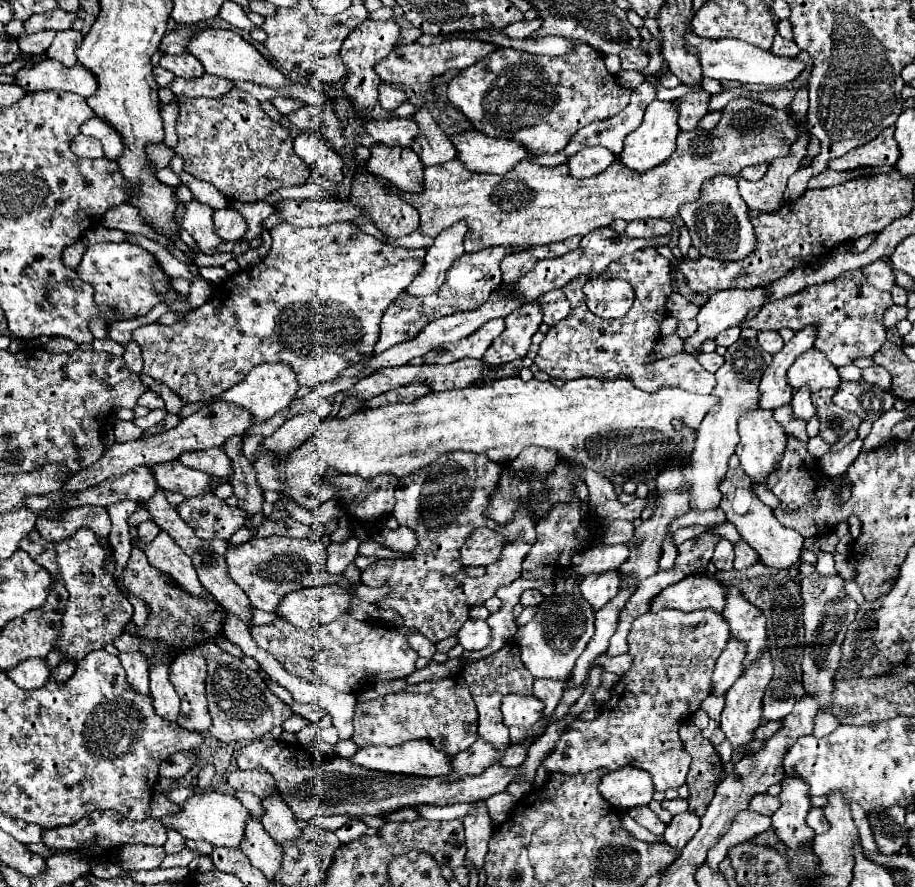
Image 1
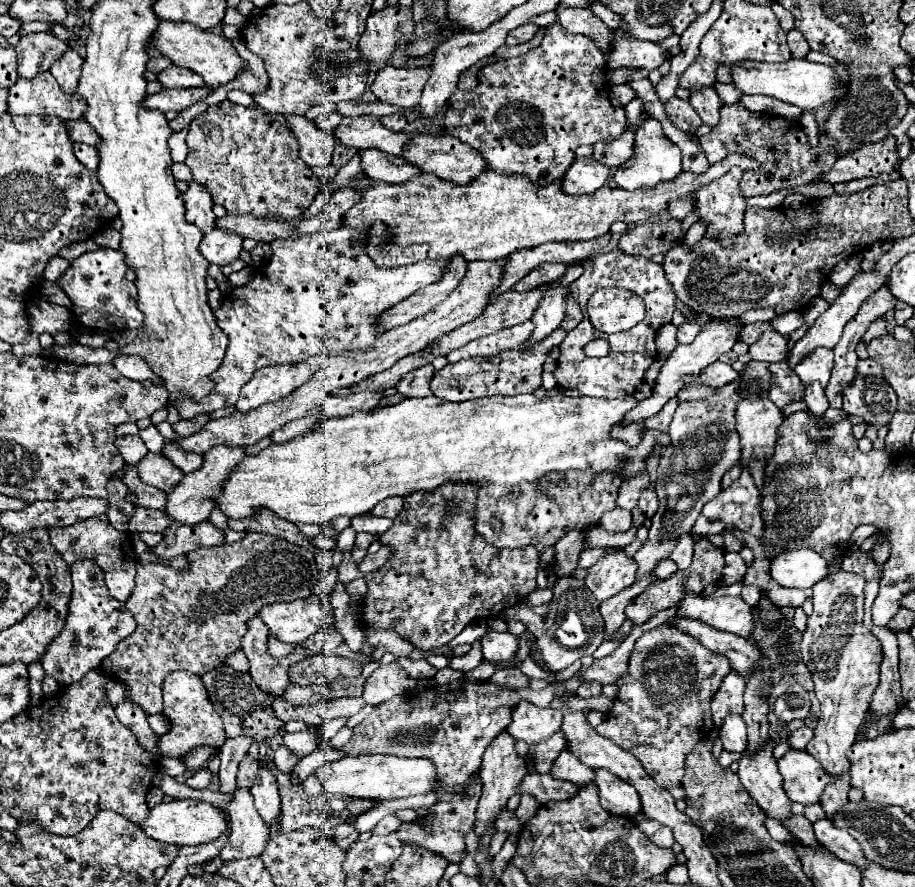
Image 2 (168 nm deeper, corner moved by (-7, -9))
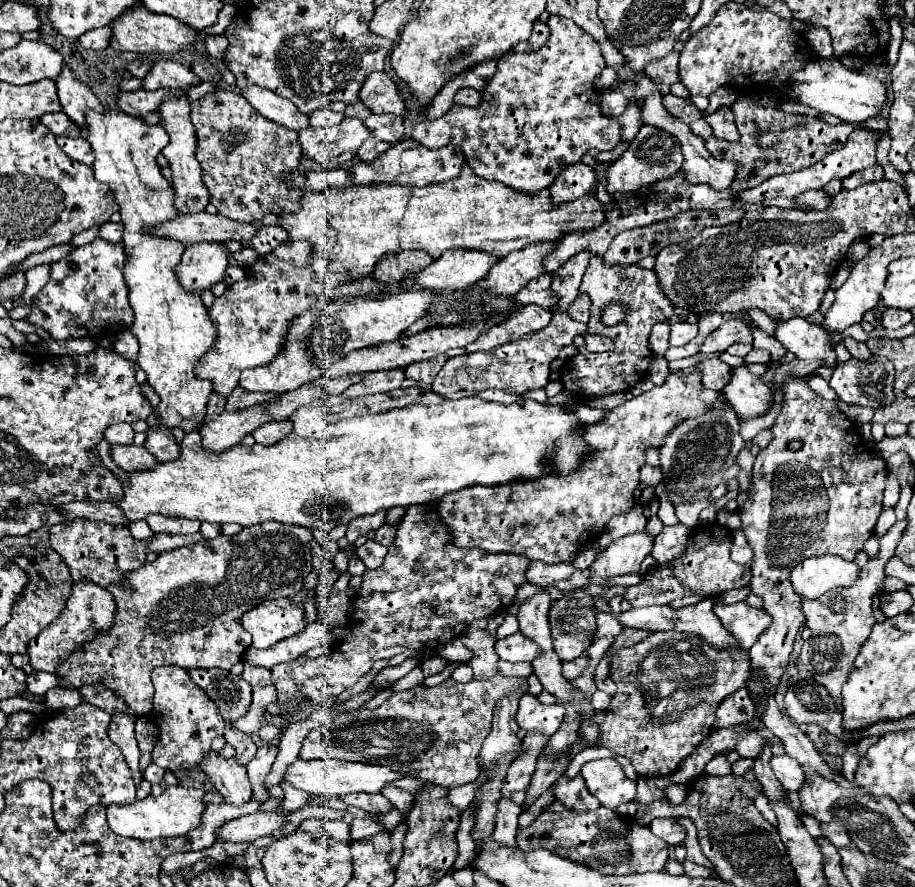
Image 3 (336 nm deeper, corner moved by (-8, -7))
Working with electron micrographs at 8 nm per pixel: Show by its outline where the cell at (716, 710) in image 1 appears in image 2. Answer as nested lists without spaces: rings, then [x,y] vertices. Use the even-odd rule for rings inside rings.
[[[728,716],[728,720],[724,720],[720,728],[720,740],[726,752],[744,752],[748,740],[746,740],[746,724],[742,716]]]

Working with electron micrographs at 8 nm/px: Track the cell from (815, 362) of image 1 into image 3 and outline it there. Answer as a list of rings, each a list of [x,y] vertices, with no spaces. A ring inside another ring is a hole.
[[[805,318],[777,322],[775,338],[789,352],[793,352],[797,360],[821,360],[823,366],[831,370],[837,366],[837,356],[827,332],[821,326],[807,322]]]

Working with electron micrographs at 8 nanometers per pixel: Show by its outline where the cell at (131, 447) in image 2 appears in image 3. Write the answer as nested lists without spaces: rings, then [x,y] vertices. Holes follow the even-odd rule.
[[[113,424],[109,426],[109,430],[105,430],[105,440],[111,444],[111,446],[127,446],[127,444],[133,444],[133,428],[131,424]]]

